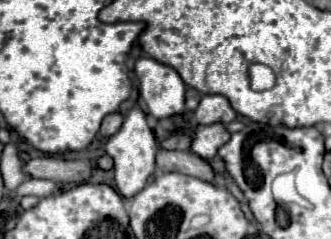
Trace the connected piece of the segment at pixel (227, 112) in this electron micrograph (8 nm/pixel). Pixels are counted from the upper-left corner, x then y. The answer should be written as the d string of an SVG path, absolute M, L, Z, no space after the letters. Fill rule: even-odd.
M203 95L199 107L195 109L195 119L201 125L213 125L213 123L231 123L237 117L237 113L231 109L229 101L223 95Z

